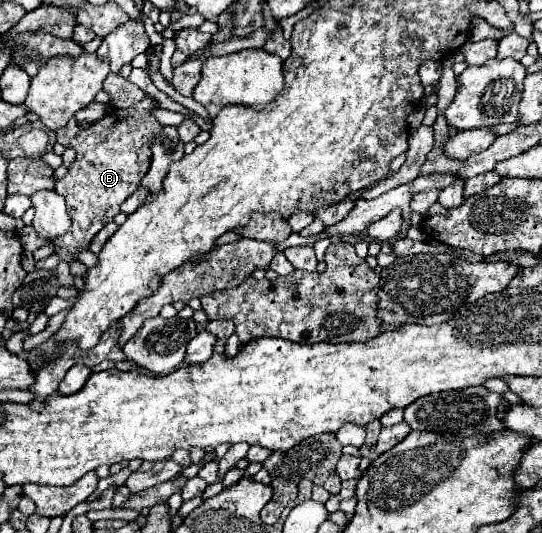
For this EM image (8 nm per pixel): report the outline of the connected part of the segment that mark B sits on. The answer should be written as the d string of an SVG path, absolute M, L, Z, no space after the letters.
M145 97L141 103L131 109L111 109L117 111L105 115L101 121L89 129L81 129L73 117L63 129L57 131L57 143L75 149L75 161L69 165L69 171L63 179L57 181L55 191L67 199L67 208L72 219L71 229L57 239L39 239L31 227L23 227L19 239L23 249L37 251L43 245L53 243L57 255L69 265L77 261L79 251L87 251L93 237L121 211L119 205L135 193L151 165L151 141L163 129L157 119L149 113L149 107L155 107L151 97Z

